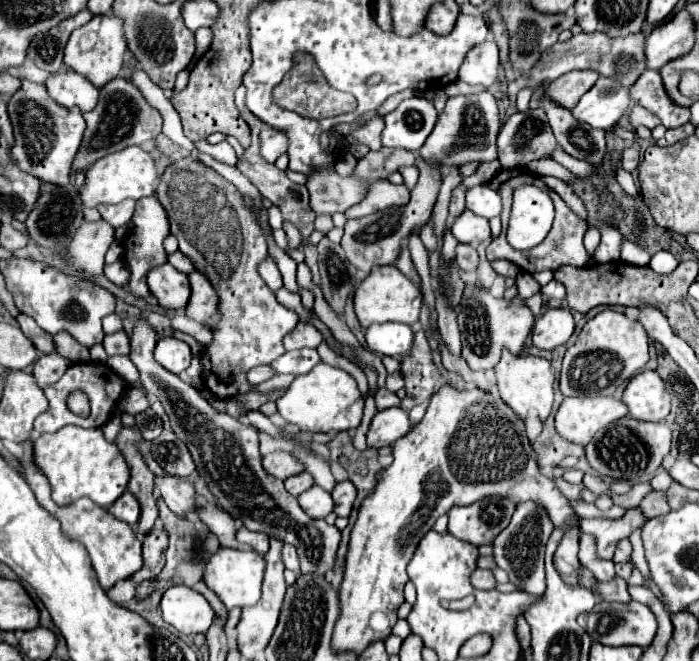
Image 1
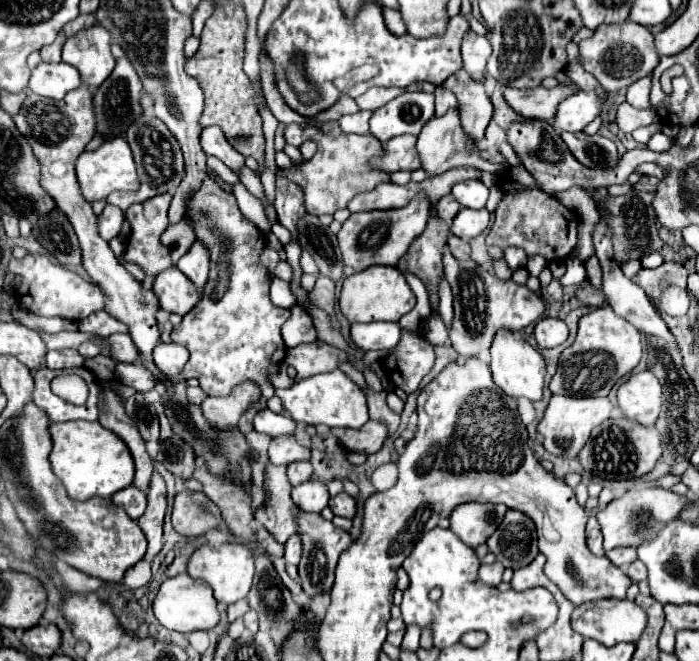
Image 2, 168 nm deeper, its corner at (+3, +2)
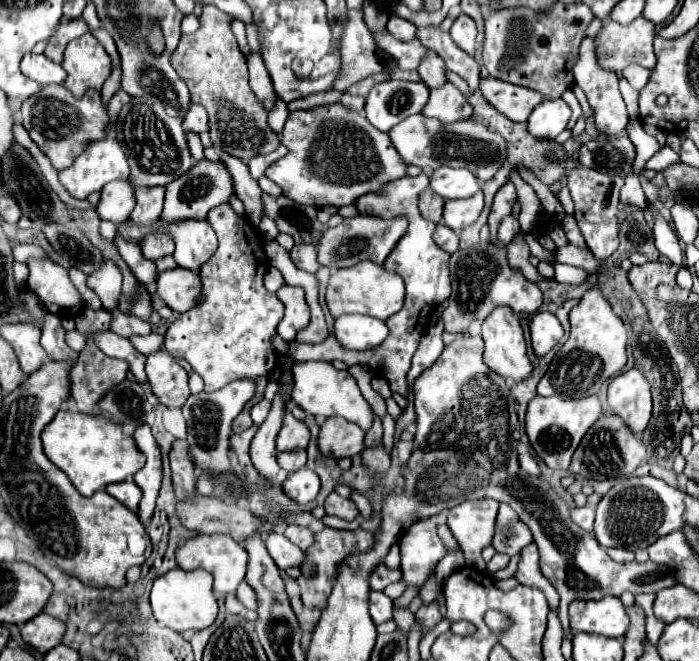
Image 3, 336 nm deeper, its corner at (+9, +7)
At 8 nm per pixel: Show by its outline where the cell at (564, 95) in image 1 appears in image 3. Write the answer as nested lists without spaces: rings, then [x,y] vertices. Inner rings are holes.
[[[493,77],[483,79],[479,85],[479,91],[499,113],[503,113],[507,119],[519,121],[519,123],[525,123],[529,113],[533,111],[533,107],[543,99],[533,89],[511,85],[501,79],[493,79]]]

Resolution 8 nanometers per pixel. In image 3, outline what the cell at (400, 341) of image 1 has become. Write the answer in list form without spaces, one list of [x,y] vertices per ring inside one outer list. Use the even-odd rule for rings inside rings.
[[[341,315],[335,319],[333,335],[345,349],[365,351],[381,345],[389,329],[385,321],[369,315]]]

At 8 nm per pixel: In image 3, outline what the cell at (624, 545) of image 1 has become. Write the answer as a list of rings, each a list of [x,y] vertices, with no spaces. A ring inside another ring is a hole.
[[[607,549],[607,553],[617,563],[631,563],[635,559],[635,553],[627,551],[627,549]]]

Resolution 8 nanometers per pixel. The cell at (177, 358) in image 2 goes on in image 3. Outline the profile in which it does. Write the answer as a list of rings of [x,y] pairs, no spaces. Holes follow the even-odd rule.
[[[157,351],[147,357],[147,383],[161,405],[183,407],[191,395],[187,379],[187,371],[167,351]]]

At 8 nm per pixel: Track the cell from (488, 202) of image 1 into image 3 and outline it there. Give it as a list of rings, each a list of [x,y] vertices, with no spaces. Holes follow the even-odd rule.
[[[439,167],[431,175],[429,189],[443,199],[463,199],[479,191],[479,181],[469,169]]]

